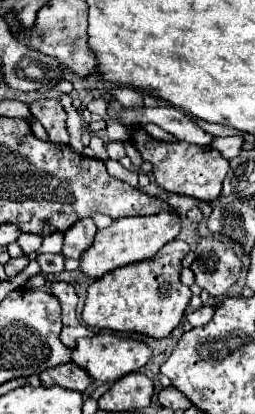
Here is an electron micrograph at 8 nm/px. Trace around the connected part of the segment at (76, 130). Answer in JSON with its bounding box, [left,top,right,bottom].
[60,94,86,154]

